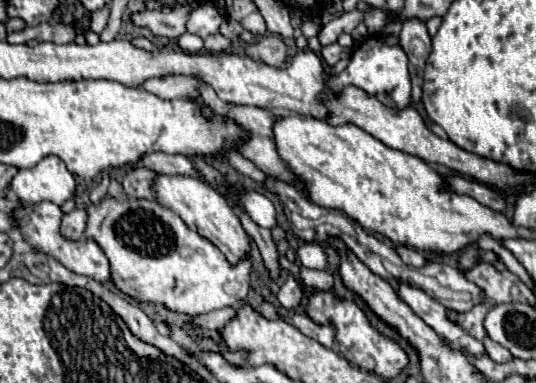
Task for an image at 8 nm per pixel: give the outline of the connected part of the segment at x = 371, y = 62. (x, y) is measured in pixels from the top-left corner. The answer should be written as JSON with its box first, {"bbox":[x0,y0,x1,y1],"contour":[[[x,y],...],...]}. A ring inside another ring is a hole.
{"bbox":[326,35,410,109],"contour":[[[380,35],[364,39],[354,49],[350,65],[340,75],[332,75],[326,83],[326,89],[336,93],[336,91],[340,91],[342,87],[348,87],[348,85],[356,85],[356,87],[364,89],[368,95],[378,97],[378,101],[382,101],[386,107],[392,107],[392,109],[408,107],[410,105],[410,75],[408,75],[406,53],[402,51],[402,47],[386,45]]]}

